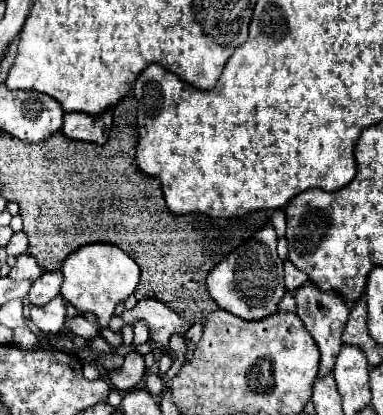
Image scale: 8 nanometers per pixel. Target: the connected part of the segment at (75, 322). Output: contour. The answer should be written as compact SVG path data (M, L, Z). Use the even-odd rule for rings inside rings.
M76 314L76 316L72 316L72 318L68 318L68 322L66 322L66 328L72 332L72 334L76 334L76 336L82 336L82 338L92 338L92 336L96 336L98 332L100 332L100 326L96 326L96 324L90 324L84 316L80 316L80 314Z

